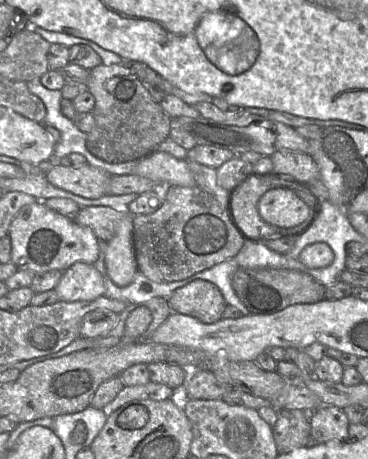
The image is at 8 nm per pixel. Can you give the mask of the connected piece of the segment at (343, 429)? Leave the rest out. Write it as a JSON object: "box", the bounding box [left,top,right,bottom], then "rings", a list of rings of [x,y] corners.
{"box":[310,405,349,443],"rings":[[[321,405],[310,419],[311,440],[324,443],[331,440],[349,441],[349,420],[344,411],[336,406]]]}

